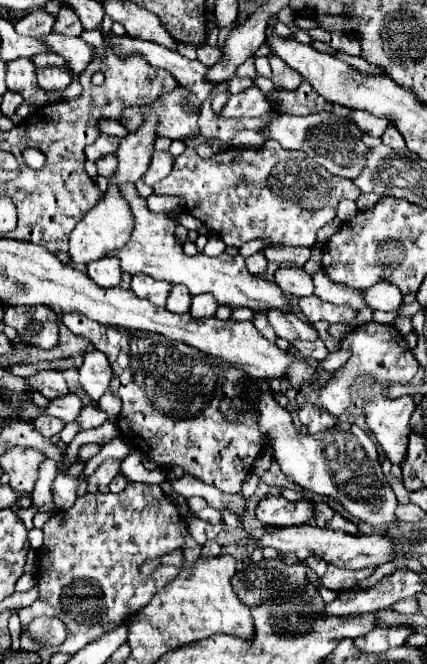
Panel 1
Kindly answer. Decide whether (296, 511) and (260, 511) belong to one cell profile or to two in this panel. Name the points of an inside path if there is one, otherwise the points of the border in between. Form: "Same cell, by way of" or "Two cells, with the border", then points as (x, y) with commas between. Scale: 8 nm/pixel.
Same cell, by way of (297, 515), (265, 516)

